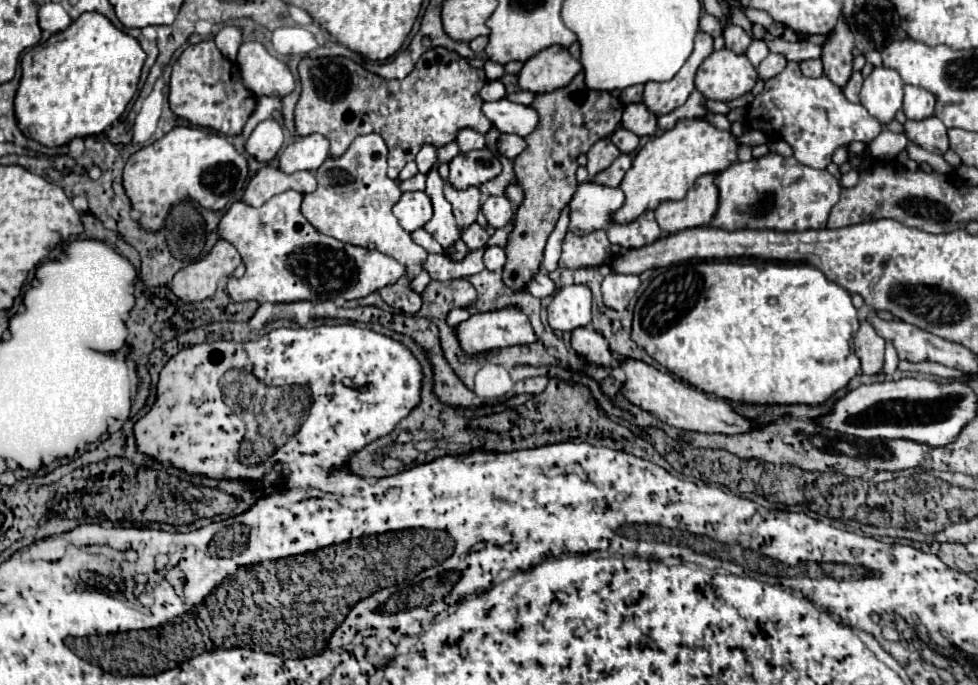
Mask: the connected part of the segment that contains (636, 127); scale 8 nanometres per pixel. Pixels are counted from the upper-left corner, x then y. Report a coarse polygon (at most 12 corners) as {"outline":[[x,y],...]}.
{"outline":[[628,104],[622,126],[636,136],[654,136],[658,116],[644,104]]}

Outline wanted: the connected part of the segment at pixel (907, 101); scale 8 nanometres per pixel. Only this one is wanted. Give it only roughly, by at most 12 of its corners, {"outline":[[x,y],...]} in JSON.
{"outline":[[904,86],[902,111],[908,120],[934,116],[934,96]]}

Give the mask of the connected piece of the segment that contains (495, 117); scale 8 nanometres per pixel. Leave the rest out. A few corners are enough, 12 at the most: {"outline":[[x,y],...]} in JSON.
{"outline":[[508,98],[482,112],[504,134],[528,136],[538,126],[532,106]]}

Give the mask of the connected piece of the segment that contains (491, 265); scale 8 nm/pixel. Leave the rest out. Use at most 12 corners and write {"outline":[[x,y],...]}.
{"outline":[[498,246],[486,248],[484,264],[492,272],[502,272],[506,252]]}

